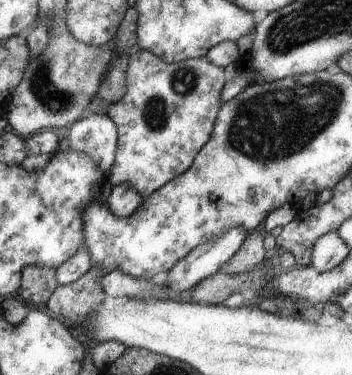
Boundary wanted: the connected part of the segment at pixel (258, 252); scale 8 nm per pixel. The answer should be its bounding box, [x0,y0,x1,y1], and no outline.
[220,230,266,275]

